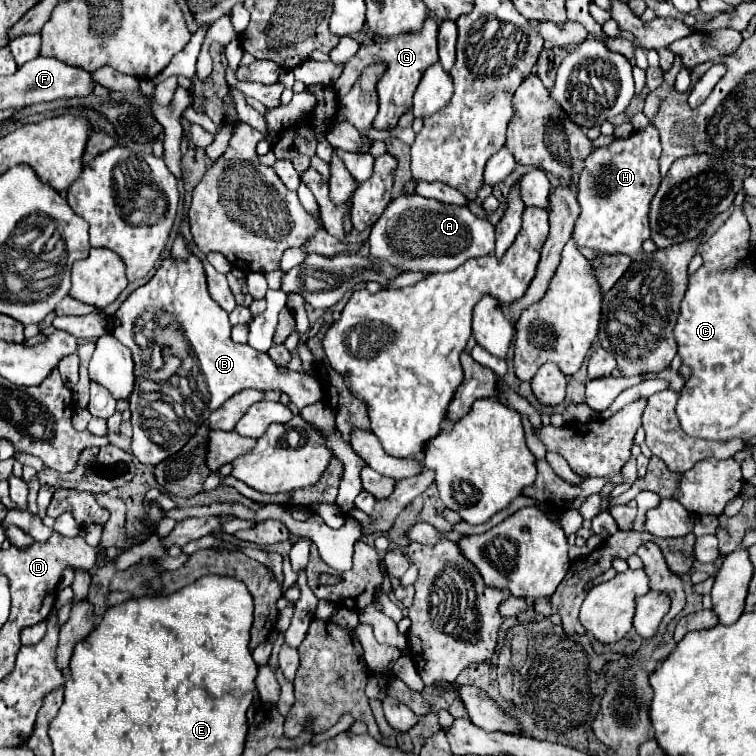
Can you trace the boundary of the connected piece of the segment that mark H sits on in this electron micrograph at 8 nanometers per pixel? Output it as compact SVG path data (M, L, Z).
M654 126L636 130L630 138L616 138L610 146L596 148L584 160L584 170L578 182L578 204L582 208L576 228L576 246L588 246L600 254L642 254L644 240L650 238L650 202L662 182L658 158L662 146Z

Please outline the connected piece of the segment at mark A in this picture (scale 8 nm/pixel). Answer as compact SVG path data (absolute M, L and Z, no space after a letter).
M404 194L386 206L382 216L372 226L368 244L370 244L372 258L388 260L392 266L404 272L410 272L410 270L426 272L426 274L450 272L470 258L486 256L494 252L494 226L486 218L472 214L466 206L444 206L442 202L436 202L432 198L424 198L418 194Z

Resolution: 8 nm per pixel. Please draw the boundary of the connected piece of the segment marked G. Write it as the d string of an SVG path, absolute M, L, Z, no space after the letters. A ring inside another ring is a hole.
M426 20L420 34L406 34L406 36L396 36L396 38L376 38L376 40L362 44L358 54L348 64L344 64L342 74L333 85L338 98L351 90L365 67L372 66L372 64L384 64L386 70L384 70L382 78L378 80L380 110L374 120L374 128L384 128L384 130L394 128L398 124L398 118L412 108L412 94L414 94L422 74L426 72L426 68L430 68L432 64L438 62L438 42L436 42L438 28L440 28L440 22Z

